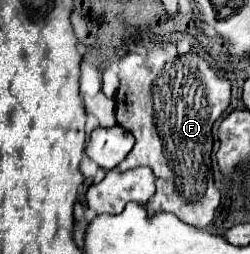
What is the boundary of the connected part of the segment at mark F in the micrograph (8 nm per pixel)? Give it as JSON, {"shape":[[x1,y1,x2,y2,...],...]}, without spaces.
{"shape":[[140,38,140,46,146,48,146,56,138,52,128,52,118,62,120,88,116,94,116,124,124,130,132,132,136,138,136,146,120,164,120,170,130,170,138,166,150,166,156,174,156,194,148,202,148,214,156,212,172,212,184,224,194,228,210,228,214,220,214,212,220,204,220,192,214,186,212,176,212,126,230,106,232,84,226,76,218,76,216,70,198,54,198,52,182,52,178,44,172,42,152,42,148,38]]}

